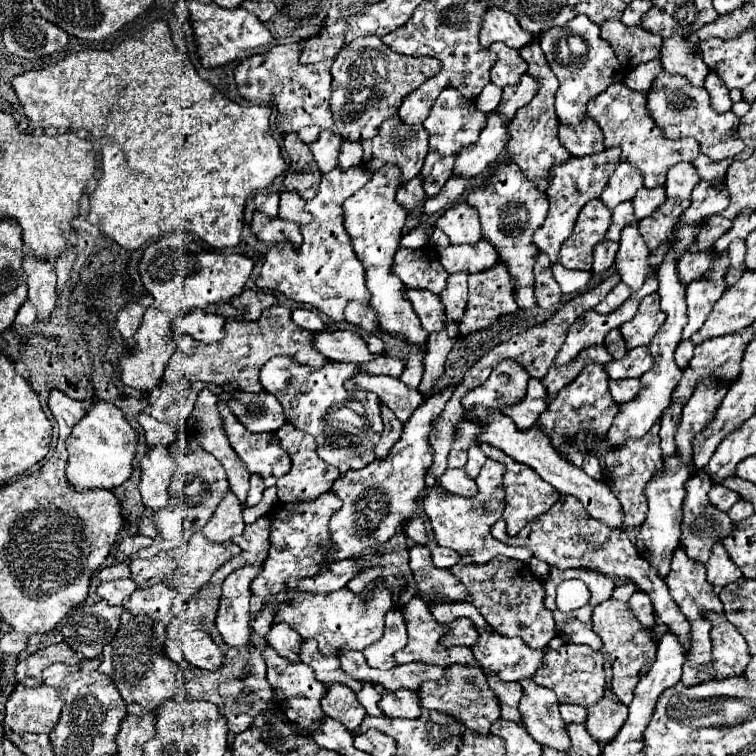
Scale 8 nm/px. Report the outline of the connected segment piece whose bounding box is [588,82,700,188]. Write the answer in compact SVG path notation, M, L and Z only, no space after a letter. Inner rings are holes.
M622 82L608 86L608 90L592 98L588 102L588 116L594 118L594 122L602 128L606 148L620 146L622 148L620 160L634 164L642 172L646 188L664 186L666 172L670 166L678 162L692 162L700 154L698 142L694 142L694 138L682 138L682 140L664 138L656 122L646 112L646 96L642 92L630 90Z

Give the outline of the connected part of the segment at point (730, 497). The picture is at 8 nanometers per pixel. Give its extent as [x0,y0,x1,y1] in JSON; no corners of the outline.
[710,486,740,512]

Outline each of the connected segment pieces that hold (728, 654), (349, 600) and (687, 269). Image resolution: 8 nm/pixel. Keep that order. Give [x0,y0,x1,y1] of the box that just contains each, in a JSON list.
[[710,614,752,678],[274,580,394,656],[678,252,718,284]]

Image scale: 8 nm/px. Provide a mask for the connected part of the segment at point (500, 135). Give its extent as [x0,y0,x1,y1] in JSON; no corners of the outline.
[454,112,510,176]

